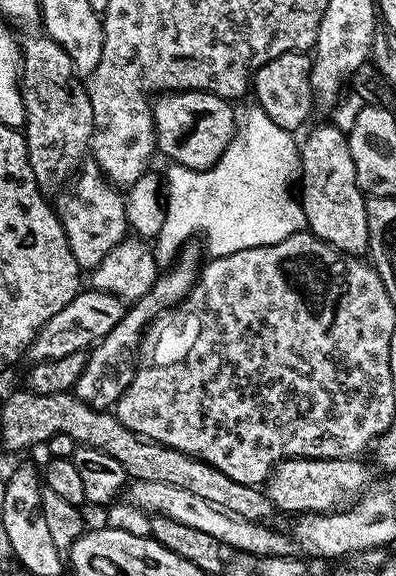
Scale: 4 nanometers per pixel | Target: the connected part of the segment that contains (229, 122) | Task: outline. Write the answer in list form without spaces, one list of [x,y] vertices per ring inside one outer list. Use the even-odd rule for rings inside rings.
[[[187,89],[185,91],[170,91],[165,95],[153,98],[154,135],[156,149],[175,165],[183,165],[189,169],[210,169],[224,155],[226,149],[236,136],[236,112],[225,96],[217,93],[203,93],[201,89]]]

